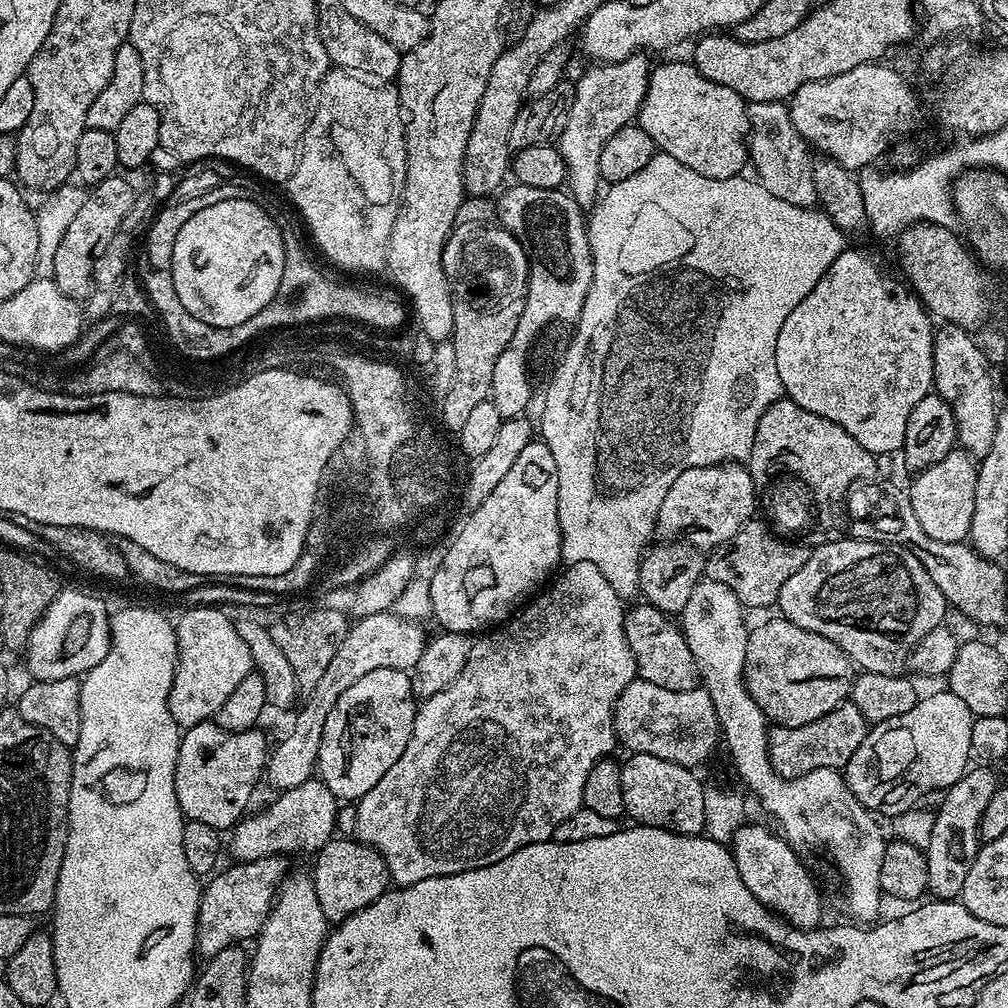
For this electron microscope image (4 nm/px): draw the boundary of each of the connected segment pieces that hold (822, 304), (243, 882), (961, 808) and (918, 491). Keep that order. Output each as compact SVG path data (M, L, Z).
M846 250L842 254L838 254L838 258L834 258L834 262L828 267L826 274L822 274L822 278L818 278L814 290L810 290L810 294L806 294L806 298L802 298L802 302L798 302L798 306L794 306L794 310L790 310L790 318L786 318L786 322L782 322L782 330L778 330L776 365L778 366L778 378L782 378L783 395L787 399L793 400L798 406L802 406L802 410L810 410L814 414L842 426L842 430L846 430L846 434L850 434L866 451L873 454L896 454L903 449L906 438L906 422L910 422L910 410L914 410L914 406L918 406L918 402L922 402L922 398L926 398L934 388L932 383L934 320L919 299L910 294L907 287L904 288L896 288L895 282L866 253Z
M279 855L236 862L225 872L217 871L203 885L196 915L196 952L201 957L213 956L218 950L244 942L240 940L251 941L259 933L276 903L280 885L289 875L290 869L284 860L287 859Z
M969 767L960 780L943 793L944 801L940 808L935 809L934 830L924 857L928 867L928 892L938 900L956 900L959 897L962 886L966 886L966 874L970 874L970 866L982 847L980 819L984 817L986 806L990 806L990 798L994 798L998 781L988 769L991 767L980 767L984 768Z
M954 450L942 458L942 462L934 462L926 470L915 473L912 488L907 489L918 526L930 534L930 538L938 538L938 542L964 542L969 539L970 522L974 518L974 486L978 464L973 457L963 450Z

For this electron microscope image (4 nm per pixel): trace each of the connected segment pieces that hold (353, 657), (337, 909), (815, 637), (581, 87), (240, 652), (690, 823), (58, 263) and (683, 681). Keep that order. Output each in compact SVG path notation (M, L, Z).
M395 611L370 614L369 617L357 619L342 638L342 646L334 650L334 659L326 666L326 674L318 678L318 682L310 690L308 702L296 716L292 729L284 736L280 745L271 749L266 765L266 780L276 787L276 790L302 786L302 782L313 779L317 771L316 759L318 746L322 746L322 726L326 726L326 714L334 710L334 702L342 698L345 690L350 690L362 674L370 674L370 670L389 668L390 670L412 670L422 657L426 645L424 632L417 621L405 618Z
M355 838L327 840L315 853L316 869L310 872L314 890L318 894L318 906L329 922L339 922L352 916L358 910L368 908L383 894L389 891L388 867L377 848L371 848Z
M777 618L749 631L744 681L773 725L797 728L830 714L851 697L854 671L848 659L849 653L830 638Z
M635 54L622 61L597 63L576 84L576 93L571 93L568 116L564 129L558 137L558 147L568 171L566 188L573 200L581 206L595 205L602 192L600 159L602 146L614 138L618 130L637 119L650 75L649 58Z
M201 606L189 607L180 616L180 621L175 621L176 629L176 669L174 670L174 682L170 686L168 705L174 722L181 729L193 728L195 724L211 721L216 712L234 694L238 682L246 678L246 674L253 671L252 659L250 658L250 646L242 642L238 630L232 624L232 617L223 607Z
M634 752L627 758L628 761L620 764L625 813L632 815L637 825L645 824L683 836L701 835L706 818L705 785L700 784L697 773L681 764L666 762L666 758L654 758L654 754Z
M117 174L98 182L96 187L85 195L80 209L72 216L70 226L66 226L66 234L62 234L62 243L58 246L58 255L54 257L54 274L52 280L70 298L81 302L94 291L92 271L95 260L106 249L106 244L115 232L125 227L126 221L131 217L132 205L138 199L138 192L132 189L128 180Z
M633 603L624 613L626 642L630 646L630 654L634 654L639 679L649 680L654 682L654 686L666 686L666 690L679 692L693 687L694 665L683 632L673 621L671 624L668 621L671 619L665 613L659 612L653 604L639 603Z

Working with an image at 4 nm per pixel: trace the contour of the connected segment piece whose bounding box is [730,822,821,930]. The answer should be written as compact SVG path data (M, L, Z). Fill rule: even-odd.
M741 824L730 841L730 851L736 860L738 874L746 888L769 909L783 914L793 925L811 930L821 923L820 892L816 889L816 880L808 873L807 866L796 857L799 856L797 849L783 835L773 832L760 824Z

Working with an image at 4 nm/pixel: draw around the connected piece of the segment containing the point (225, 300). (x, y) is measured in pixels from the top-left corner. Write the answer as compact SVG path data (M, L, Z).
M255 199L232 200L215 203L187 219L174 241L171 276L178 299L194 318L225 330L247 320L255 321L267 304L271 305L276 293L278 272L282 268L282 255L286 236L280 233L276 220Z

